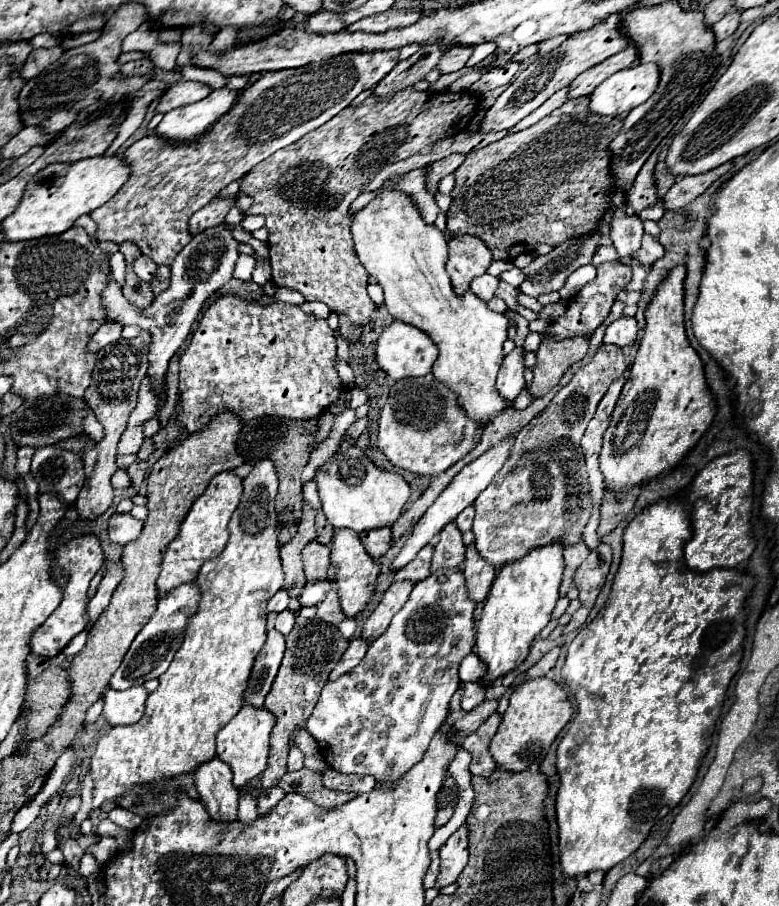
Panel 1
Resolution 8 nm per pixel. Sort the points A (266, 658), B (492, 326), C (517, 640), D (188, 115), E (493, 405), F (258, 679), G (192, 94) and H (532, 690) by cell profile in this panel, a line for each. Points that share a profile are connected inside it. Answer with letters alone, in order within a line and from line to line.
A F
B E
C
D
G
H

